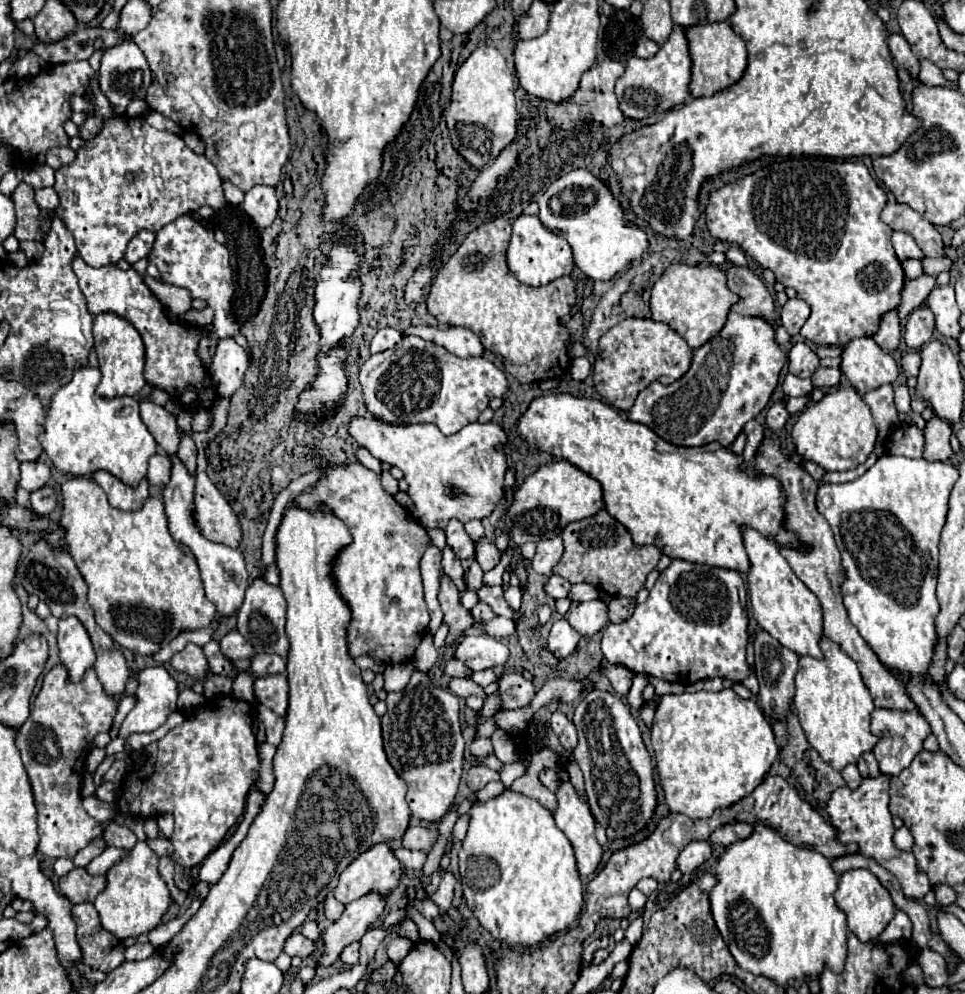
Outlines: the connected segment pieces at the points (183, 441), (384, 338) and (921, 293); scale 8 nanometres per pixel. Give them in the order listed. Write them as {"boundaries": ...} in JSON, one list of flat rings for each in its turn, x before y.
{"boundaries":[[[180,434,178,458,184,462,184,466,188,468,188,472,194,476,194,472,196,472,196,446,194,446,192,438,188,438,184,434]],[[380,328,376,332,376,336,372,338,372,342,370,342,370,352,376,354,376,352,384,352,388,348,394,348,400,338,402,338,400,330,396,330,396,328]],[[924,274,924,276,916,278,916,280,908,280,904,290,902,290,902,304,898,306,900,318,906,318,914,308,922,306,926,296,934,288,934,284,936,284,936,278,928,276,928,274]]]}

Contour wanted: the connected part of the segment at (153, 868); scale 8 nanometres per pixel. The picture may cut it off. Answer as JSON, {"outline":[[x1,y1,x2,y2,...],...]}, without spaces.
{"outline":[[138,840,136,846,126,850,126,856,106,872,106,888,96,896,94,906,96,906,98,914,100,914,102,926,108,932,112,932,118,940,124,940,124,938,130,938,130,936,136,938,140,934,148,934,150,930,154,930,160,924,162,916,166,914,170,902,172,902,170,890,168,890,166,882,158,874,158,856,156,856,156,852,146,842]]}

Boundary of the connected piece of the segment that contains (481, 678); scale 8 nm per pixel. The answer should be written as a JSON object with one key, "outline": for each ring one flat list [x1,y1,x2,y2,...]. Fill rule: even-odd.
{"outline":[[482,670,482,672,474,672,472,674,472,680,478,684,478,686,488,686,488,684,492,684,494,680,496,680,496,674,494,674,494,670]]}

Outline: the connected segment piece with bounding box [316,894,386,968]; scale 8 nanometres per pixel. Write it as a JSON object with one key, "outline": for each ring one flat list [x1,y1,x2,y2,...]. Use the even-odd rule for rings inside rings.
{"outline":[[368,894,360,900,350,902,340,920,332,922,322,932,322,946,316,962,326,968,332,966,350,942,358,942,366,934,368,926,374,926,382,918,384,904,384,898,376,894]]}

